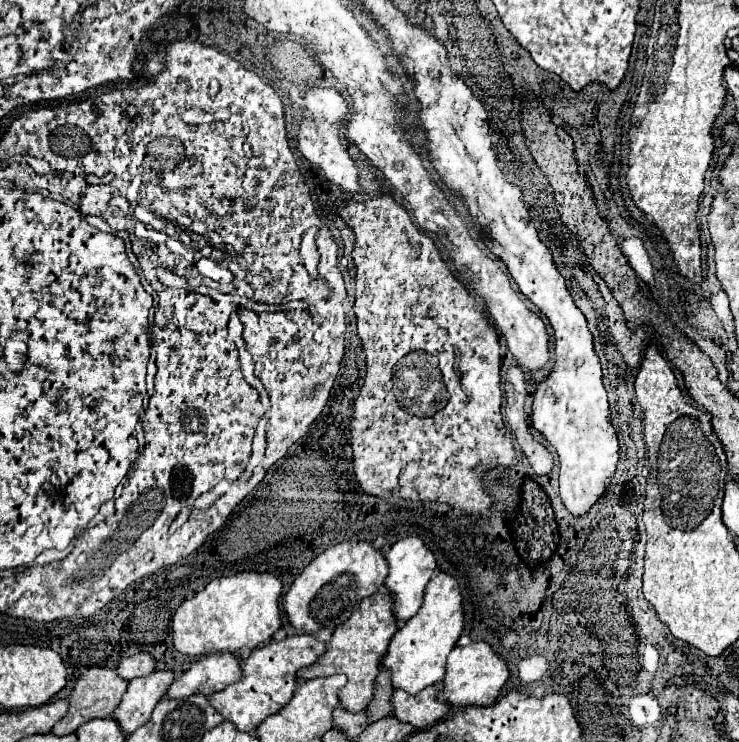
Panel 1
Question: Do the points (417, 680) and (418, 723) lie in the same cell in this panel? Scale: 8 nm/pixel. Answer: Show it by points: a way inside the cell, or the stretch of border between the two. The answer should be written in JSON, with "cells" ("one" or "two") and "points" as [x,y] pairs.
{"cells":"two","points":[[395,689],[402,689],[404,692],[415,696],[424,688],[442,681]]}

